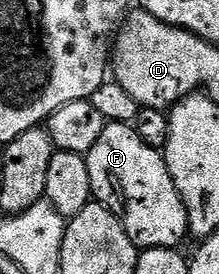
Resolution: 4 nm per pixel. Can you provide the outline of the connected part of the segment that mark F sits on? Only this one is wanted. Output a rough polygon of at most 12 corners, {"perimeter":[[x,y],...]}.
{"perimeter":[[106,123],[85,161],[93,200],[138,249],[177,248],[185,203],[164,155]]}

